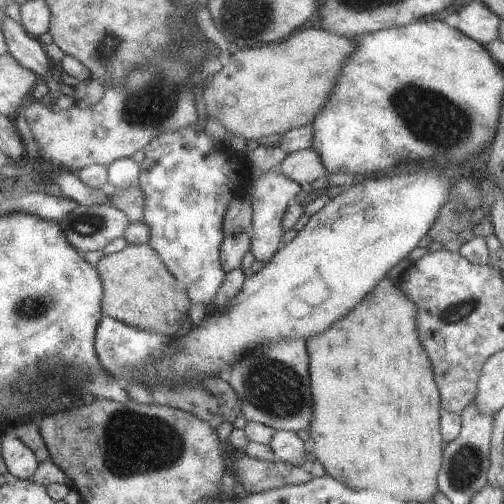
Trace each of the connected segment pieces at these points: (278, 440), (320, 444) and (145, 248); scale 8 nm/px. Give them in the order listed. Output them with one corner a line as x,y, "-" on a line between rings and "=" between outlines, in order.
276,431
270,439
269,446
280,462
294,466
307,467
308,454
306,442
292,431
=
387,276
382,278
372,292
368,292
360,304
356,304
346,316
336,320
326,332
314,334
305,340
309,356
310,390
312,393
312,420
308,426
309,438
314,441
314,458
324,465
325,472
332,478
342,482
344,486
354,490
386,490
392,496
396,496
402,502
431,502
434,496
440,492
438,488
438,472
442,468
444,440
439,429
439,420
442,415
439,390
434,382
432,364
426,354
426,350
420,344
418,332
416,332
416,304
398,288
398,279
390,280
=
128,243
123,250
104,255
95,267
103,286
101,311
104,317
171,338
189,319
188,310
192,302
188,294
148,243

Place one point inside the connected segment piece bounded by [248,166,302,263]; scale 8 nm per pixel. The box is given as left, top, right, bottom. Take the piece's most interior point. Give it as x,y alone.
271,193

